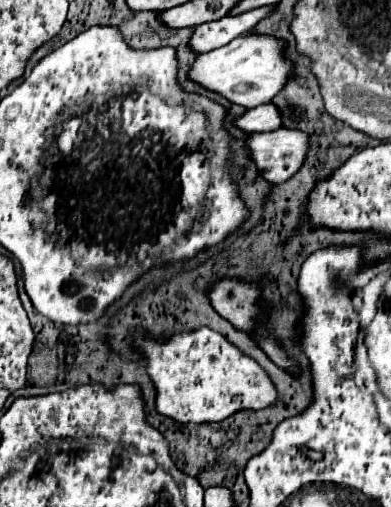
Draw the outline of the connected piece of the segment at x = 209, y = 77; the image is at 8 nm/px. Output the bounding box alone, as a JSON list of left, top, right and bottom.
[187,34,293,108]

